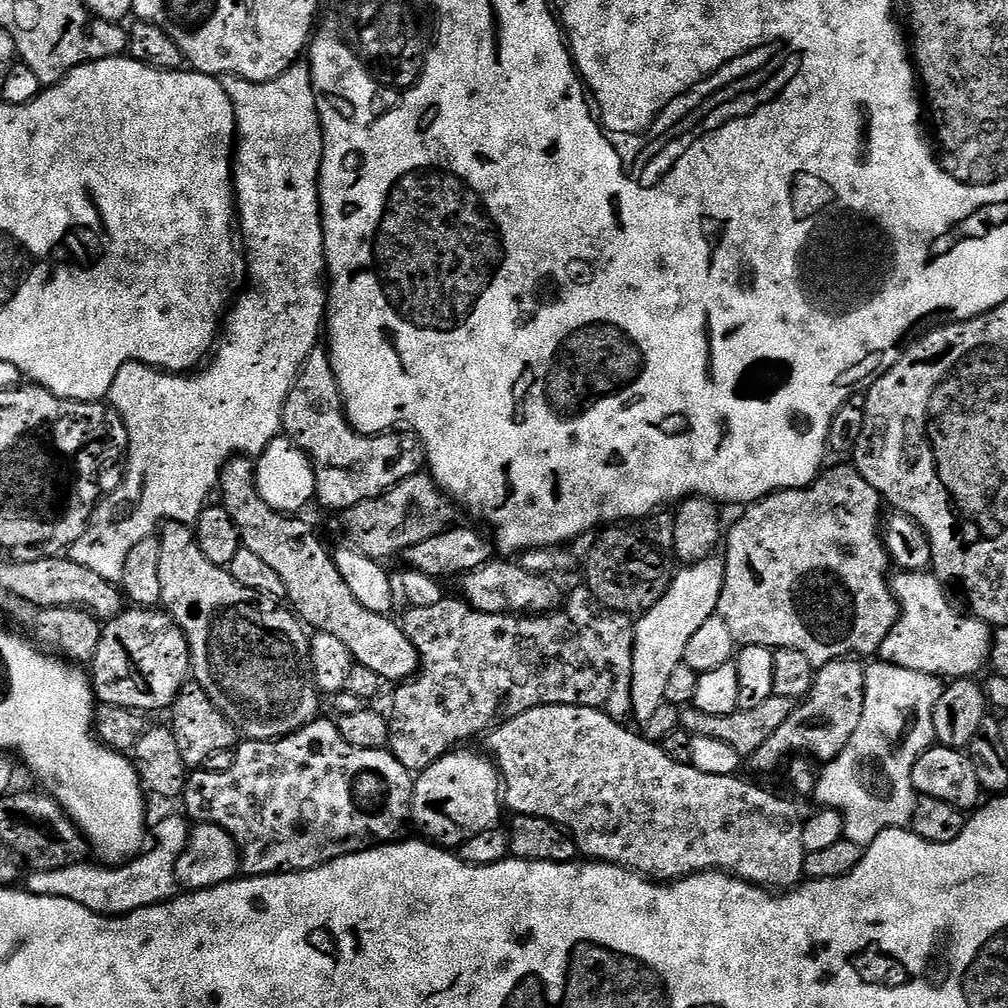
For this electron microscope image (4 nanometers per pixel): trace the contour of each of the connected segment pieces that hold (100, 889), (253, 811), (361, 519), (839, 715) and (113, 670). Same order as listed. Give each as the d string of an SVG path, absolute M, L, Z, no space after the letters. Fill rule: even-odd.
M183 815L180 816L168 816L165 820L158 821L156 841L153 844L151 841L139 856L119 866L101 866L99 863L96 865L85 862L58 870L33 871L26 884L27 891L33 892L35 896L70 898L70 902L78 902L86 906L86 910L94 910L101 916L124 916L146 906L167 904L177 895L178 858L188 847L190 824Z
M320 716L282 740L248 740L245 745L235 749L236 761L226 773L193 771L184 783L182 801L183 811L193 821L216 824L236 839L247 875L305 872L330 860L399 841L400 831L409 827L416 789L413 772L406 770L391 750L362 750L351 746L341 738L334 720Z
M421 474L398 482L378 498L343 509L342 516L347 543L371 560L388 562L391 556L399 557L410 546L418 546L418 542L426 542L426 538L434 538L434 534L447 532L457 523L456 512L458 508L452 497L441 492L431 475Z
M845 658L824 664L816 669L816 683L799 706L793 707L791 714L784 719L782 726L770 734L762 746L758 746L754 757L756 768L760 772L772 772L789 763L797 754L813 761L827 762L838 758L858 722L862 722L862 706L866 690L865 665L856 658ZM798 752L798 753L795 753ZM816 759L816 760L815 760Z
M132 606L103 625L98 650L92 655L90 667L92 691L101 705L149 714L159 708L168 710L173 707L184 684L190 680L192 655L188 653L184 631L167 611Z

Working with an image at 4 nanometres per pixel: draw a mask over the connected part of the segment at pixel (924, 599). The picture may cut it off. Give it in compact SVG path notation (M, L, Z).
M898 572L890 587L901 611L890 634L883 640L879 659L919 673L949 679L974 675L991 657L991 627L973 616L958 614L946 598L945 587L930 572Z

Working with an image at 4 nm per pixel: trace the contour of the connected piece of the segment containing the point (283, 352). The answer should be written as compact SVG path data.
M304 62L292 64L281 76L266 82L250 82L240 79L239 76L226 76L223 77L222 83L230 102L234 106L234 114L236 115L238 139L234 145L234 195L238 213L238 232L242 237L243 247L244 244L248 247L248 256L252 259L252 265L248 268L249 274L252 275L252 289L240 301L237 299L231 305L222 324L222 339L215 345L214 355L207 361L203 370L197 371L195 374L177 374L175 372L162 372L148 364L129 362L122 366L122 370L118 370L118 374L114 374L114 382L110 386L107 399L123 418L128 431L128 458L124 479L114 491L107 493L97 504L92 515L92 521L88 523L88 529L84 531L80 541L72 545L70 549L70 559L94 570L94 574L102 574L102 578L106 578L114 585L120 583L122 570L126 566L126 556L130 554L130 550L134 550L134 546L138 546L138 542L142 542L146 537L156 536L162 522L176 520L179 524L195 525L200 511L209 503L208 495L217 491L220 472L229 460L237 454L243 454L249 458L259 457L273 439L281 435L286 398L294 386L300 367L304 365L309 354L321 343L322 329L326 324L324 226L320 222L320 163L324 157L324 132L320 128L320 115L316 105L316 95L312 89L312 75L308 65Z

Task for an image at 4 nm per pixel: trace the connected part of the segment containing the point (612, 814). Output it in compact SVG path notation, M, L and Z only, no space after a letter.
M551 704L550 706L538 706L534 710L526 710L518 718L508 720L499 728L487 733L487 751L494 757L494 763L506 785L506 804L516 811L517 817L537 816L543 820L553 820L561 828L567 830L574 837L577 849L584 852L585 857L596 862L616 864L619 868L628 868L632 872L638 872L642 876L649 877L657 882L675 882L686 876L694 876L697 872L714 872L717 870L736 870L739 879L746 880L750 884L769 890L791 890L805 879L804 857L806 855L802 846L802 830L804 829L805 813L800 813L796 804L751 784L748 780L740 780L739 775L719 776L718 774L702 774L693 764L683 759L675 760L663 752L659 743L644 739L639 731L631 732L619 720L612 720L604 712L597 708L583 708L582 706L566 706L565 704Z

